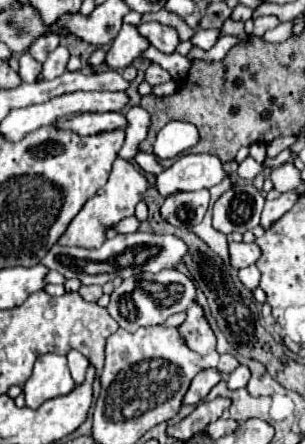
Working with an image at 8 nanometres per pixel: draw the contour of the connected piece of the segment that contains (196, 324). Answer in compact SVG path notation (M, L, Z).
M192 304L188 308L188 318L180 326L182 336L186 338L186 344L198 352L198 354L210 354L216 350L216 336L204 316L204 308L200 304Z

